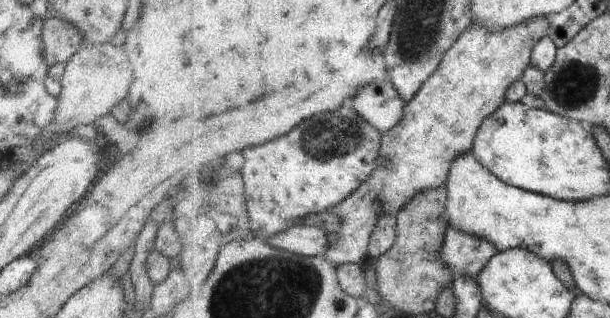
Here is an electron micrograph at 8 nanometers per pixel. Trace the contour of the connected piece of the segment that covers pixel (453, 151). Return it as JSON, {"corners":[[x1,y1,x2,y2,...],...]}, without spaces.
{"corners":[[537,17,534,21,523,21,509,29,489,31,483,25,471,24,460,36,459,41,449,49,439,69,423,85,413,101,406,102,405,119,391,131,383,134,383,147,378,155,378,166,369,180,369,184,361,186,347,201,343,201,336,211,342,217,337,243,333,242,326,257,340,266,345,263,363,263,369,257,369,243,373,229,379,219,385,215,396,214,407,203,413,201,419,193,429,189,443,187,450,179,453,163,474,149,479,129,487,118,490,118,507,102,507,91,513,83,517,83,532,66,532,57,539,41,549,36,551,31,550,17]]}

